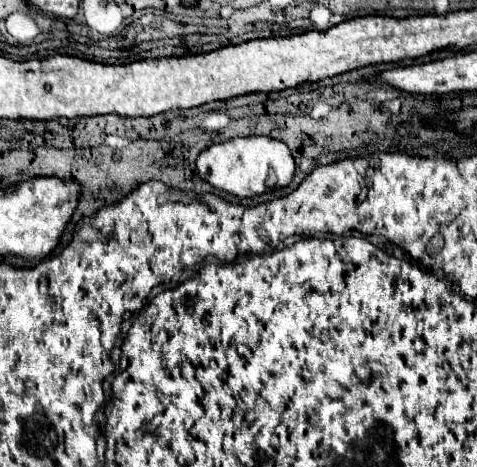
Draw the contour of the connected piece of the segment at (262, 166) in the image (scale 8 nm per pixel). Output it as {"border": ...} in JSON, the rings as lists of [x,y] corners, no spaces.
{"border":[[[235,137],[205,149],[197,157],[197,171],[215,189],[245,199],[263,195],[275,187],[287,187],[295,175],[295,161],[283,141],[271,137]]]}

